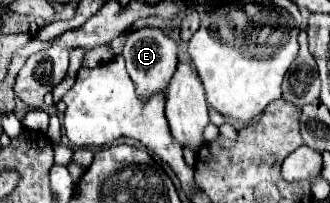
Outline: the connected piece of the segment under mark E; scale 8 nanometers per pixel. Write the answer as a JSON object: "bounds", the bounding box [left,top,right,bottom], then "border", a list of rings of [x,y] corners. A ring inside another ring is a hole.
{"bounds":[122,28,178,102],"border":[[[138,28],[130,36],[126,36],[126,46],[124,46],[122,56],[126,60],[128,74],[130,74],[132,82],[136,84],[138,98],[146,102],[150,96],[154,96],[158,92],[166,92],[166,88],[172,80],[172,74],[176,70],[176,64],[178,64],[178,58],[176,58],[178,46],[172,38],[168,38],[158,28]]]}

